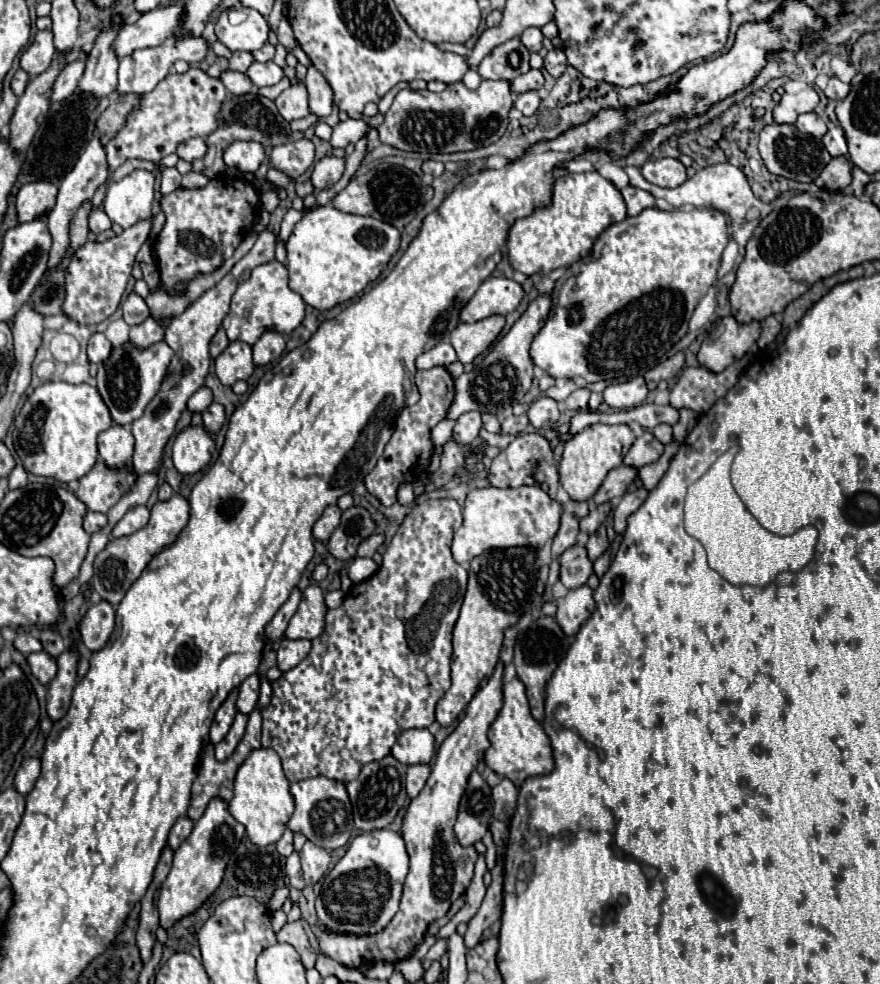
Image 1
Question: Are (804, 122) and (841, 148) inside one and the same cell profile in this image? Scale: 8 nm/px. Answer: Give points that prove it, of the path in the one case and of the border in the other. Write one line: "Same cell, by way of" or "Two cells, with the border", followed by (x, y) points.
Two cells, with the border (820, 140), (828, 132), (828, 126), (826, 125), (825, 118)

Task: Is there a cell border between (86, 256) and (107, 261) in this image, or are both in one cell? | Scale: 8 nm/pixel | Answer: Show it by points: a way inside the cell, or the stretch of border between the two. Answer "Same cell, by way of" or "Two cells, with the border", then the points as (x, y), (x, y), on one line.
Same cell, by way of (107, 260)

